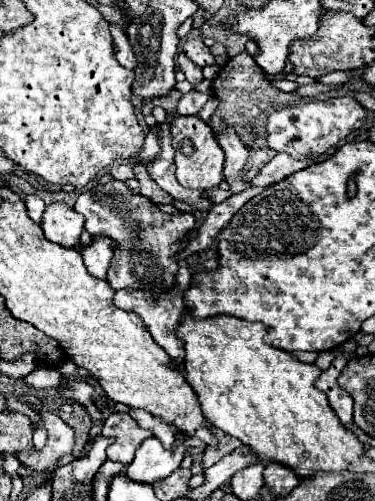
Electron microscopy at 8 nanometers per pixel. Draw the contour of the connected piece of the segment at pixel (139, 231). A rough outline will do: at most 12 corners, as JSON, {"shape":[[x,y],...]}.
{"shape":[[82,193],[90,235],[118,243],[112,289],[174,287],[194,227],[142,195]]}

